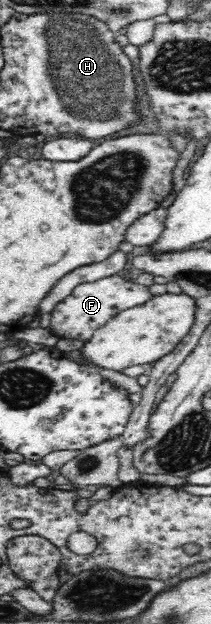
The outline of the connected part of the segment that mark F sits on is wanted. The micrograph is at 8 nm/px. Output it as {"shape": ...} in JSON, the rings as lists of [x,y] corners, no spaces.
{"shape":[[[111,275],[96,282],[82,283],[73,292],[54,305],[51,311],[49,328],[60,338],[80,339],[87,342],[99,327],[104,327],[114,315],[142,305],[152,294],[146,286],[139,285],[133,280],[126,281],[120,275]]]}

